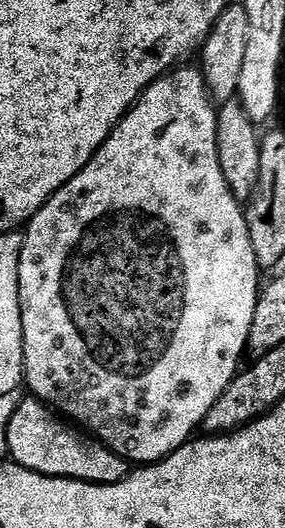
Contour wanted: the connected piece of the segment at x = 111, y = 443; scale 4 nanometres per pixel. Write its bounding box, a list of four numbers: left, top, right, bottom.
[19,65,261,465]

